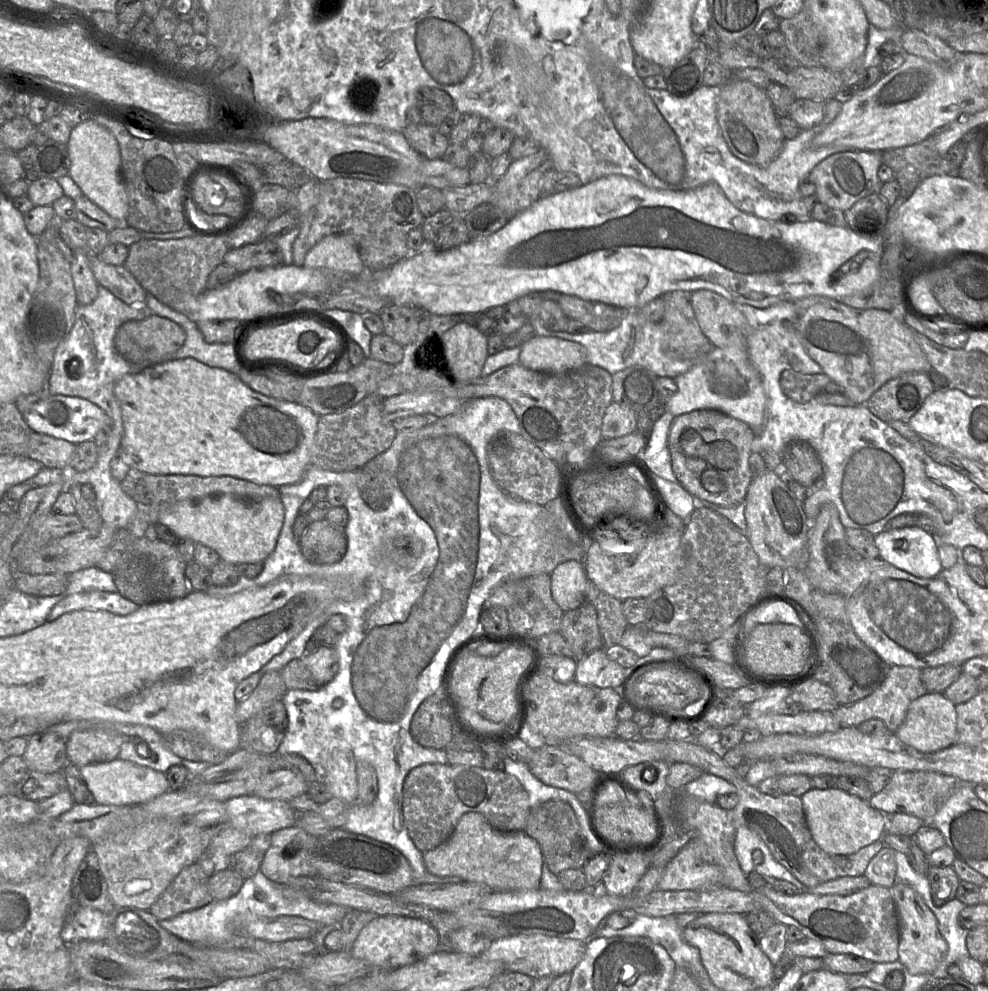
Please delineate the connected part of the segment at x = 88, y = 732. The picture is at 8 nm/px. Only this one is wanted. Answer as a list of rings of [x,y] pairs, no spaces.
[[[101,728],[85,729],[74,731],[65,745],[68,763],[82,767],[116,759],[121,738]]]

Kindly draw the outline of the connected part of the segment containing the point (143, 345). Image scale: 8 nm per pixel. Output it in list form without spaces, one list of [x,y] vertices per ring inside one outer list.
[[[151,314],[143,320],[124,323],[115,336],[115,349],[121,357],[139,368],[131,370],[139,373],[155,364],[175,359],[176,352],[186,341],[185,330],[177,323],[162,316]]]

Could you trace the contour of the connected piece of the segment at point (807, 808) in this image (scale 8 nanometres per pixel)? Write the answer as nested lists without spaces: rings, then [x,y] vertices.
[[[811,788],[801,796],[808,828],[814,841],[829,854],[849,855],[861,848],[879,841],[885,834],[886,814],[873,808],[867,801],[839,788]]]

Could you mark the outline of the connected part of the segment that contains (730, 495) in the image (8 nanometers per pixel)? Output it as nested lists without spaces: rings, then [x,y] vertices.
[[[695,410],[675,417],[668,448],[678,483],[691,495],[721,507],[744,502],[753,479],[749,456],[754,437],[746,423],[717,410]]]

